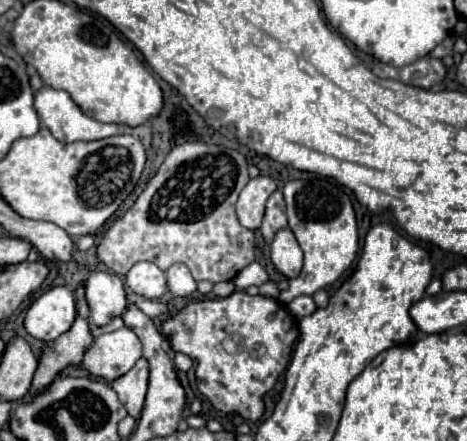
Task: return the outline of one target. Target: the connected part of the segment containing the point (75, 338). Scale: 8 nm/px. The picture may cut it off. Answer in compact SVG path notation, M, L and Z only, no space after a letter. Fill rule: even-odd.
M83 287L77 289L77 295L81 299L81 305L77 309L77 319L67 333L63 333L55 343L43 349L37 373L33 377L33 389L29 391L29 395L41 393L41 389L45 389L45 385L49 385L49 381L53 381L53 377L59 375L63 367L79 365L83 351L93 343L93 337L87 325L89 309L83 299Z

